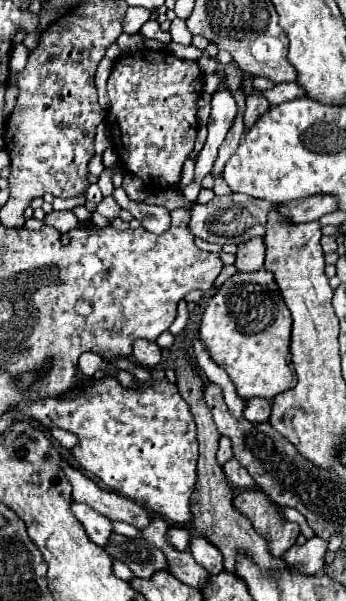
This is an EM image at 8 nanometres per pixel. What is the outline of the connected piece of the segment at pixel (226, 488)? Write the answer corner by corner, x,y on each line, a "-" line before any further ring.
181,355
177,357
175,361
175,373
177,373
177,387
179,387
179,393
183,395
183,399
189,403
189,409
195,417
195,423
197,423
197,441
199,441
199,463
197,463
197,485
195,485
195,493
193,493
193,505
191,505
191,511
193,511
193,519
191,519
191,525
197,533
201,533
203,537
207,537
221,553
223,553
223,559
225,559
225,571
229,573
235,573
235,553
239,553
241,549
245,549
259,567
267,569
267,567
283,567
283,559
275,559
271,557
269,549
267,549
267,543
265,539
253,529
251,521
247,517
243,517
243,513
239,513
235,507
233,507
233,489
223,473
223,467
217,463
215,459
215,453
217,453
217,441
219,441
219,431
215,429
215,423
211,419
211,413
209,413
209,407
207,403
203,401
203,383
199,379
199,375
195,373
193,365

